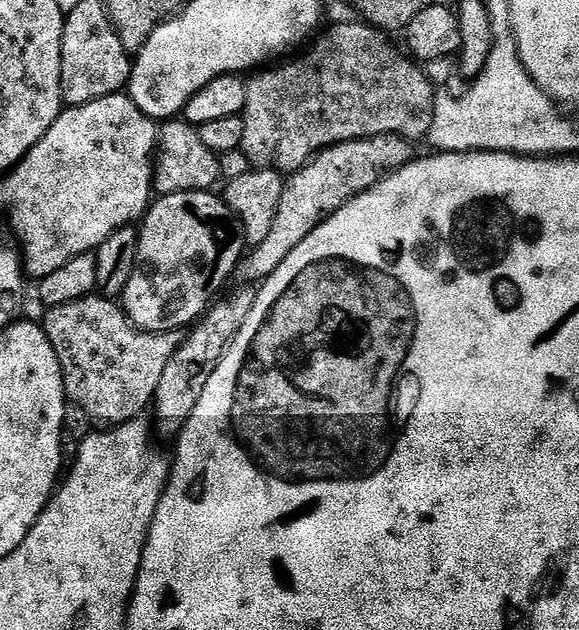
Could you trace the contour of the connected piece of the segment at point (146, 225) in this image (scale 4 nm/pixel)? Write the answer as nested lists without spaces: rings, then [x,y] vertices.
[[[203,189],[187,191],[186,193],[166,193],[158,196],[156,200],[150,204],[139,225],[141,238],[139,239],[139,251],[137,252],[137,270],[131,275],[131,279],[127,283],[127,287],[123,294],[123,308],[125,312],[128,313],[129,320],[132,321],[137,328],[143,329],[147,333],[171,333],[192,326],[194,322],[196,322],[198,318],[208,310],[214,298],[222,292],[220,289],[224,287],[225,280],[227,280],[229,276],[232,278],[234,274],[236,274],[237,264],[240,263],[241,258],[244,257],[247,252],[245,232],[239,223],[239,219],[231,211],[231,207],[227,207],[224,196],[217,194],[216,197],[215,194],[216,192]]]

